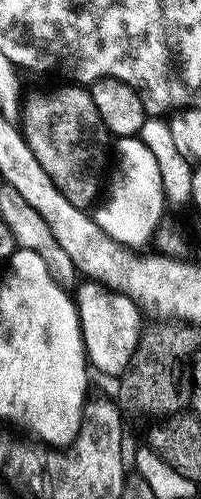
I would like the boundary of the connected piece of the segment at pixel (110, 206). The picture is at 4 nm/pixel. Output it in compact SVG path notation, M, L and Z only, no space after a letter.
M141 135L117 137L116 156L117 152L118 165L115 168L113 165L108 191L105 193L106 201L104 196L97 205L98 212L93 213L93 218L106 236L112 237L118 244L125 244L127 248L138 250L145 240L147 243L153 237L154 230L164 214L160 166L156 166L156 158L144 146Z

